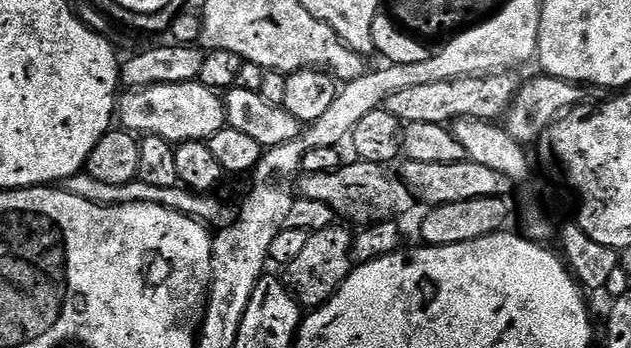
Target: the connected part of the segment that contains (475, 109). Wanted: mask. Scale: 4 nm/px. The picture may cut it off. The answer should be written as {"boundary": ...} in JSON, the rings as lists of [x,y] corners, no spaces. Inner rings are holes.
{"boundary":[[[511,75],[462,77],[441,83],[427,83],[422,87],[409,87],[405,91],[396,91],[387,97],[385,110],[403,125],[413,123],[447,125],[458,121],[461,117],[471,117],[475,121],[491,123],[502,118],[511,108],[516,92],[517,81],[514,81]]]}

